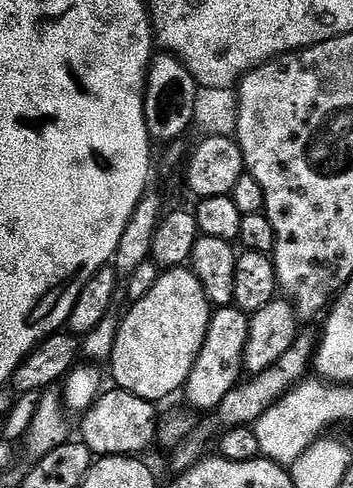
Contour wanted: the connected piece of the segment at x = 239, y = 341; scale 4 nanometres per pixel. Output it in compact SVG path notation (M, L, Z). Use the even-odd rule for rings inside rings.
M223 306L211 313L204 344L196 356L196 364L184 387L184 395L196 409L217 411L228 392L239 385L244 374L242 357L249 331L250 318L234 306Z

